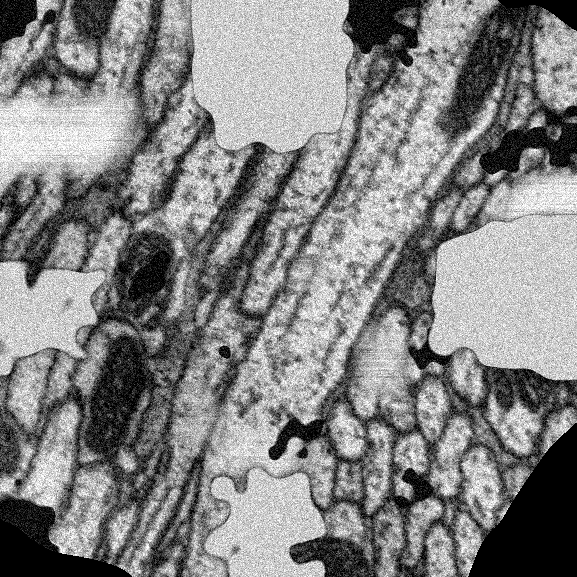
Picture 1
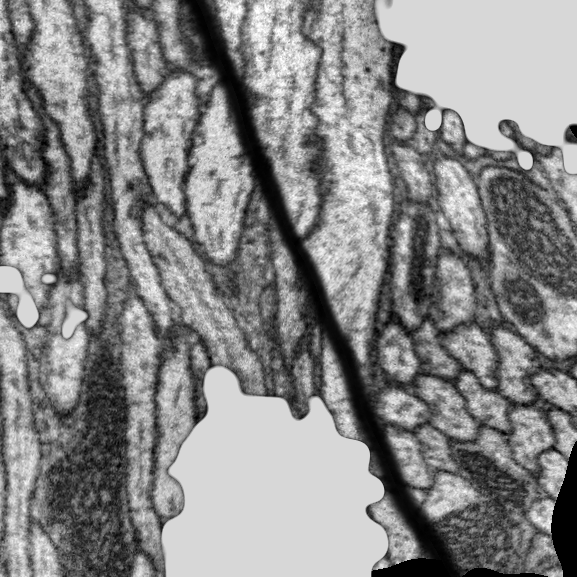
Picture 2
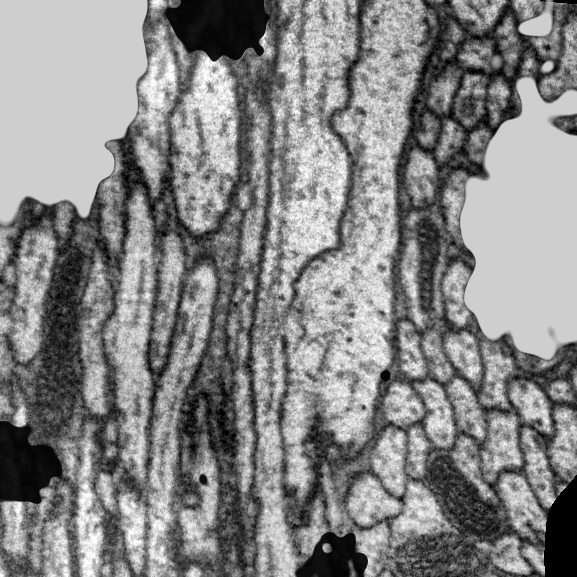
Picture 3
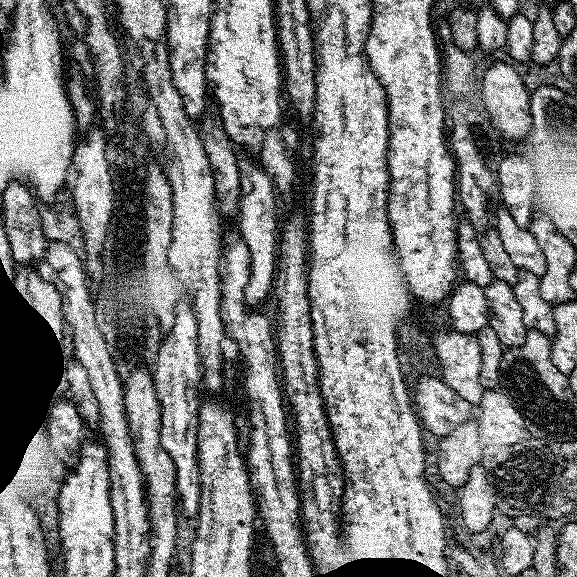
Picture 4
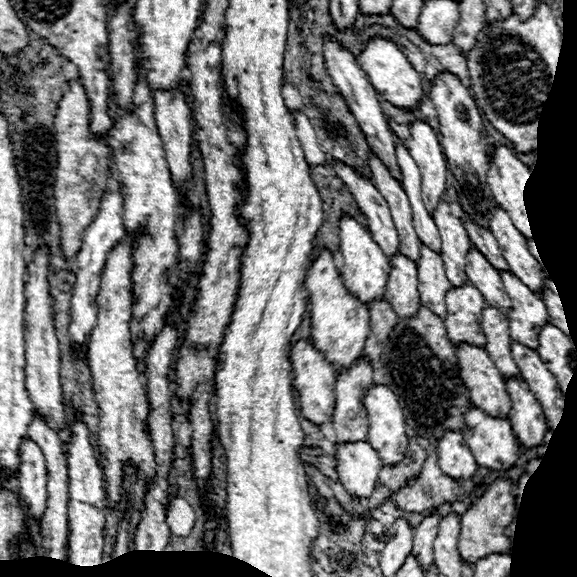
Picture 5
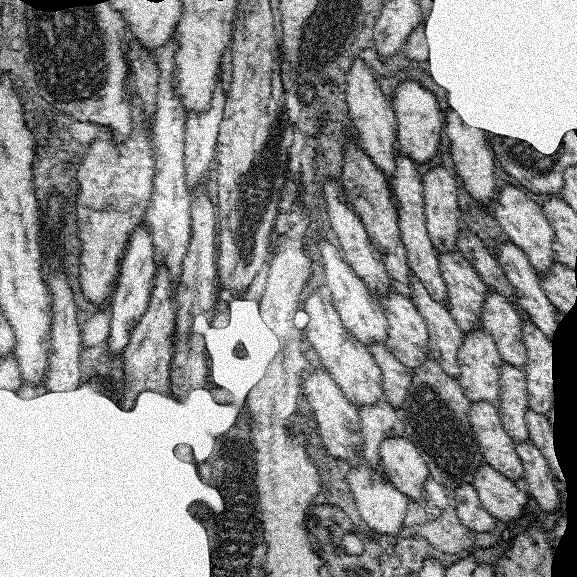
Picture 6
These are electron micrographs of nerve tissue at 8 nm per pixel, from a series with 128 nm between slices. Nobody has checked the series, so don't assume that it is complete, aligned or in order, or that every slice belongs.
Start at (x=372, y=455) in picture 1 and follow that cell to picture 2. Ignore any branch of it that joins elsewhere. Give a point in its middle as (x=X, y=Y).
(x=453, y=420)

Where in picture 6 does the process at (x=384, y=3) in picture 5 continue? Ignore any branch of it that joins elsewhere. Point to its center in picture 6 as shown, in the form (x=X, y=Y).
(x=420, y=44)

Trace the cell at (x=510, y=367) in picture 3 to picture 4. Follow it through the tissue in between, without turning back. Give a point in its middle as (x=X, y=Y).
(x=561, y=256)

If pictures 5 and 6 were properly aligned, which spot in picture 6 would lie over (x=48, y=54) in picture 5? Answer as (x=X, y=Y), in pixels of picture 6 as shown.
(x=66, y=130)

